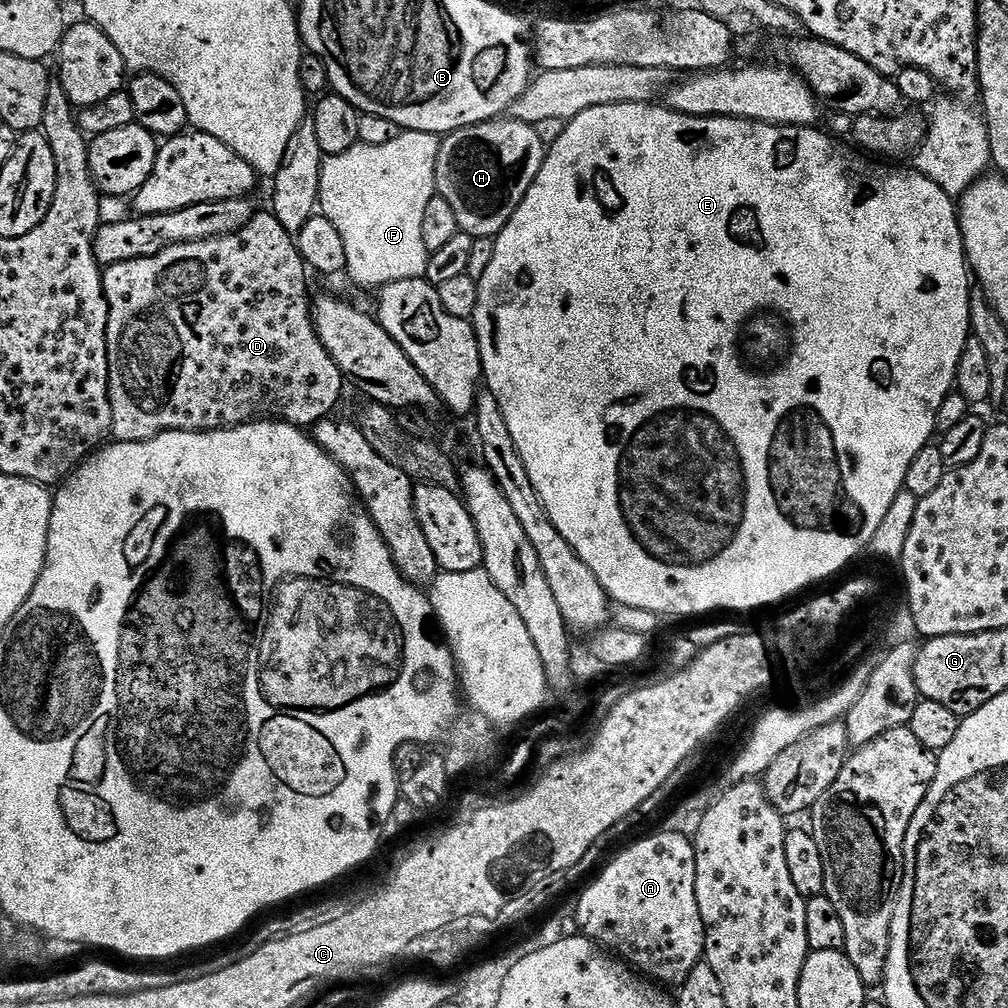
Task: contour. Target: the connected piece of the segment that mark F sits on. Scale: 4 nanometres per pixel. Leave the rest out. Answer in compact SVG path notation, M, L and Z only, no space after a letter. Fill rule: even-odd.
M420 130L415 132L408 132L405 136L398 136L388 142L382 144L364 144L365 142L358 142L354 147L342 155L338 155L333 159L337 172L342 175L338 177L328 188L325 187L321 193L320 212L321 215L330 220L332 224L341 232L342 242L345 243L346 250L346 268L345 275L356 284L366 286L372 284L375 280L379 282L387 282L389 280L402 280L405 278L420 278L428 271L428 262L430 253L426 242L422 238L422 218L426 218L426 210L430 206L430 202L437 195L436 190L436 157L430 151L424 152L434 142L431 135L425 134Z

